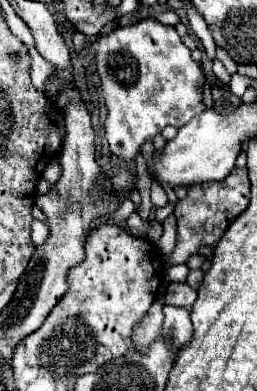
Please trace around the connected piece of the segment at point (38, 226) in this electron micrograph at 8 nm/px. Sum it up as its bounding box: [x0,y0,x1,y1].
[32,219,48,249]

